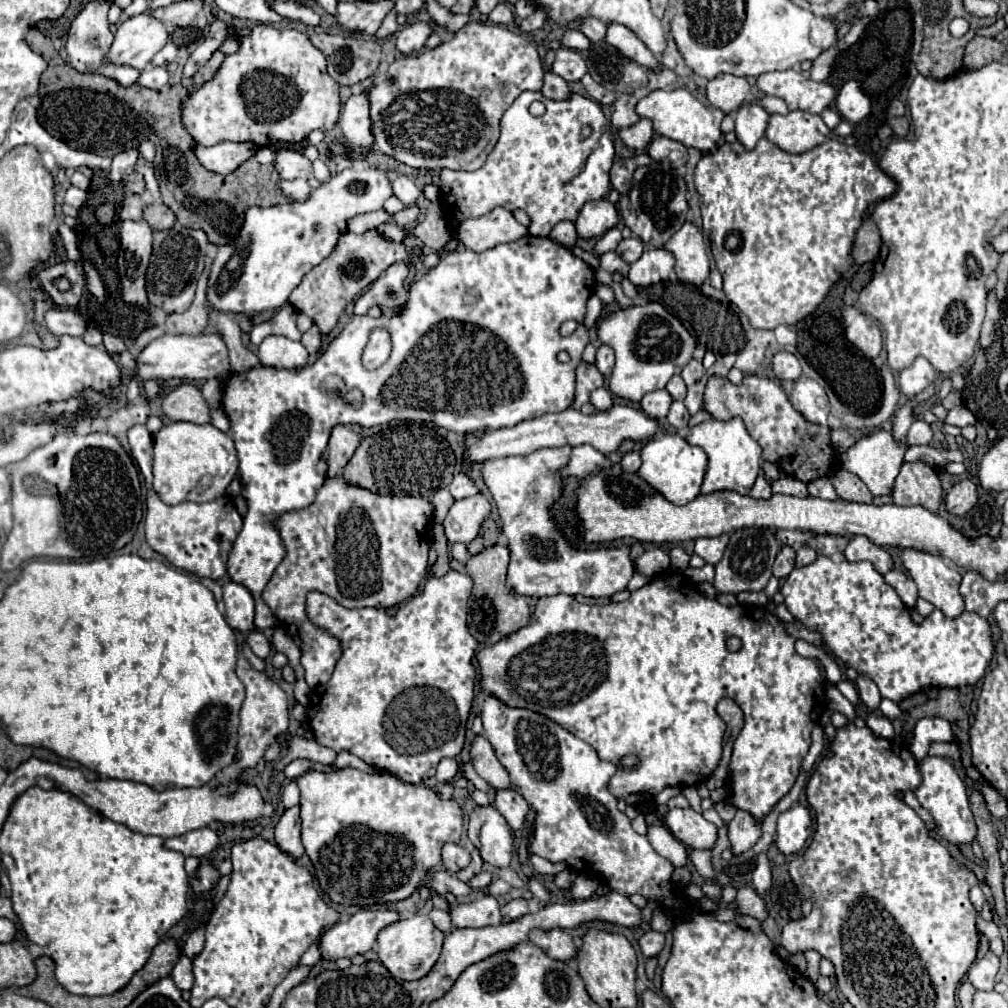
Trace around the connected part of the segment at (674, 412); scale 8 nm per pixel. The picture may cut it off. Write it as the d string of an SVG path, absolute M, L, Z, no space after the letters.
M673 401L671 409L669 409L669 415L667 415L669 425L673 425L675 429L679 429L679 427L687 427L689 417L691 417L691 415L689 415L685 403L683 403L683 401Z

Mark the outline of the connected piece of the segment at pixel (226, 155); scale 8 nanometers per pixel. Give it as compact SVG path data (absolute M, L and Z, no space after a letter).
M199 143L193 145L193 153L199 159L199 163L215 173L227 175L235 171L245 159L255 155L253 143L219 143L213 147L203 147Z

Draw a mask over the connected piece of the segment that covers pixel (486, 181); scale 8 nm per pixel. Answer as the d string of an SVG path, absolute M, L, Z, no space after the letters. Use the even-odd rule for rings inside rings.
M525 91L505 111L501 119L501 137L481 169L471 173L449 169L441 171L441 201L445 217L453 227L457 227L463 219L485 215L497 205L509 211L523 209L531 217L529 233L537 237L547 237L553 225L557 225L559 221L575 221L585 201L601 199L609 193L609 169L613 165L613 155L615 149L611 143L611 133L607 129L607 119L595 101L577 93L573 93L569 101L551 101L541 93ZM533 101L541 101L545 105L543 115L535 117L529 113L529 105Z

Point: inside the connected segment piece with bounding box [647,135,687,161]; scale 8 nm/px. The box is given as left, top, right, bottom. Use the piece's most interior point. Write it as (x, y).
(661, 147)

